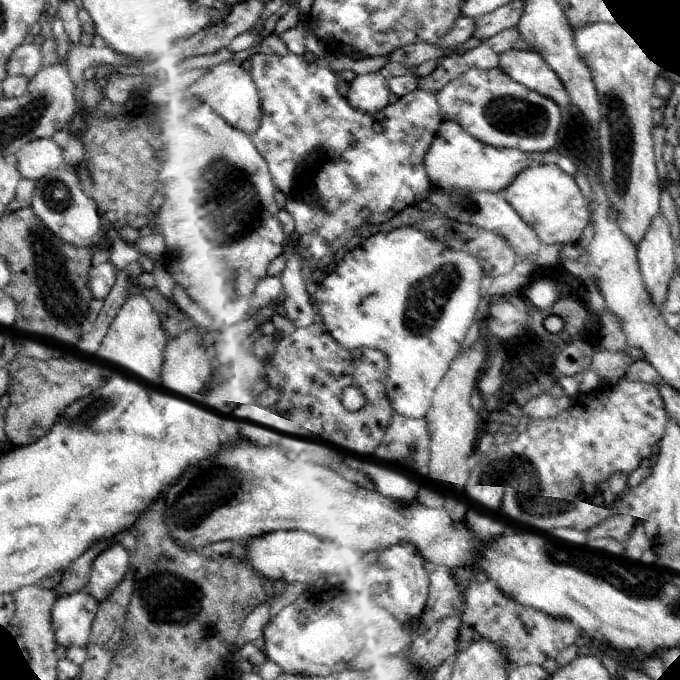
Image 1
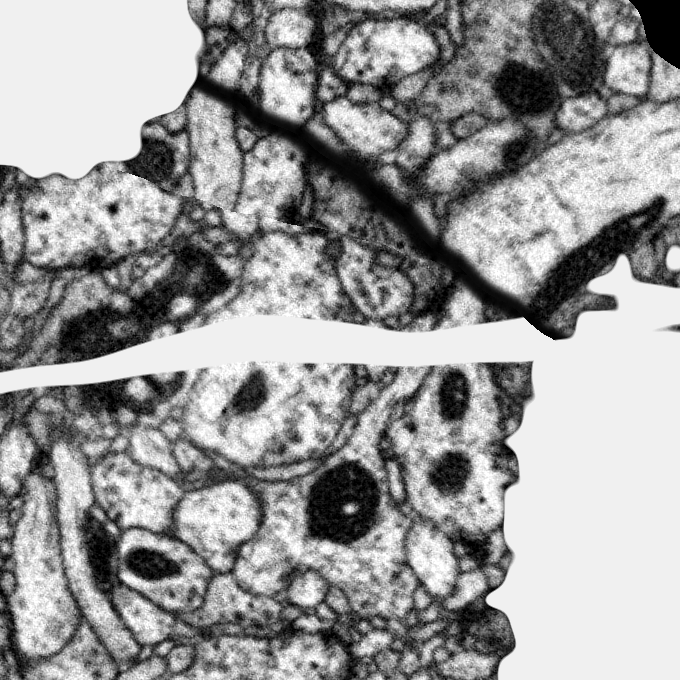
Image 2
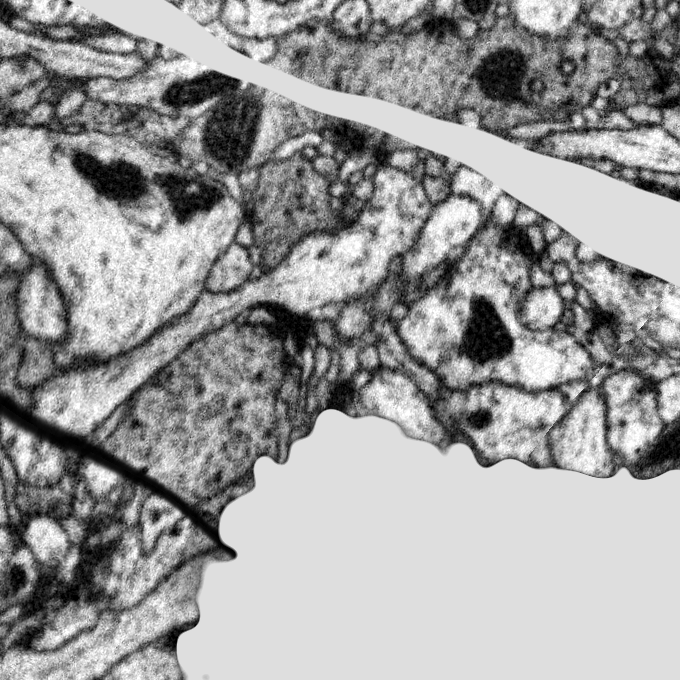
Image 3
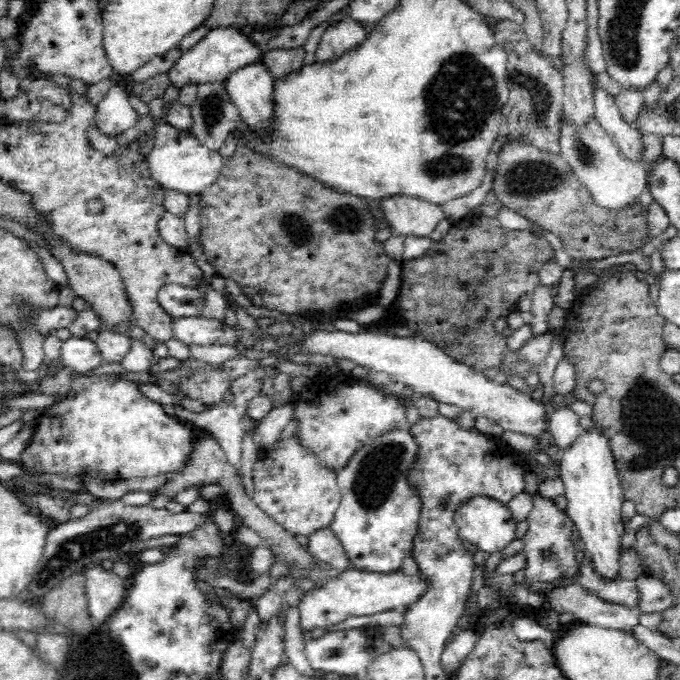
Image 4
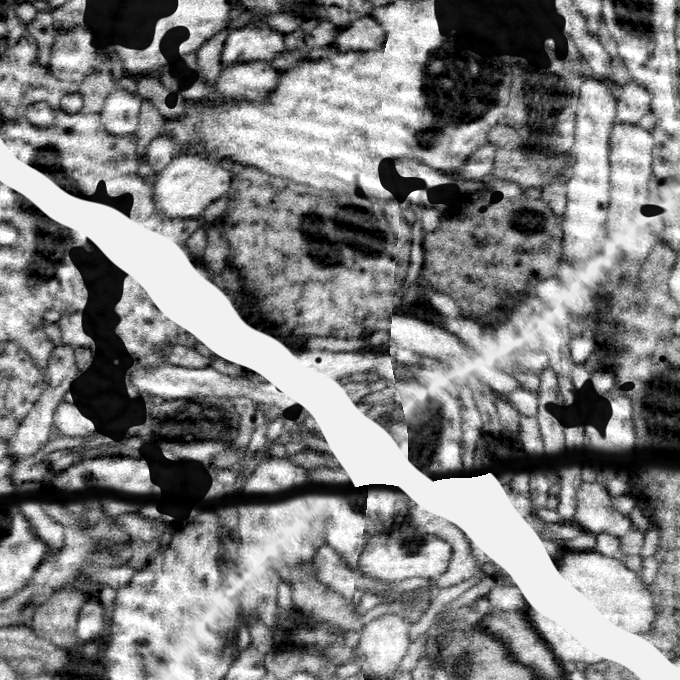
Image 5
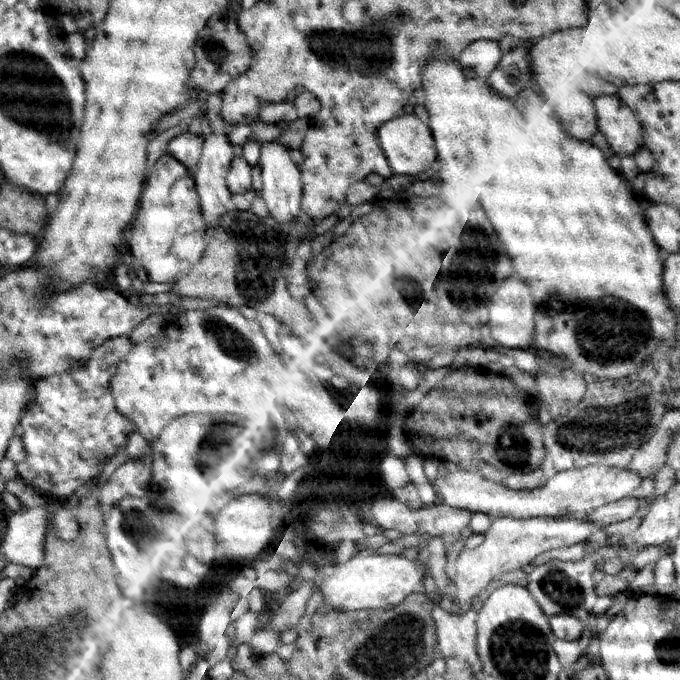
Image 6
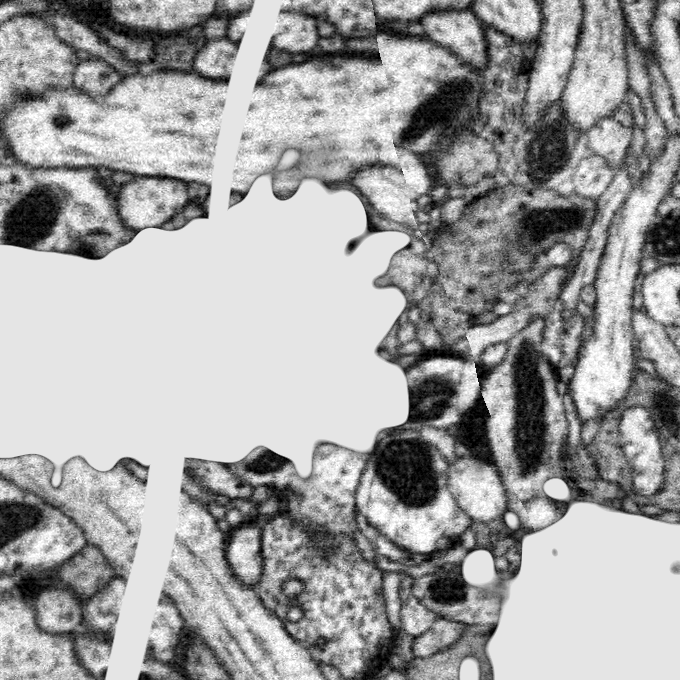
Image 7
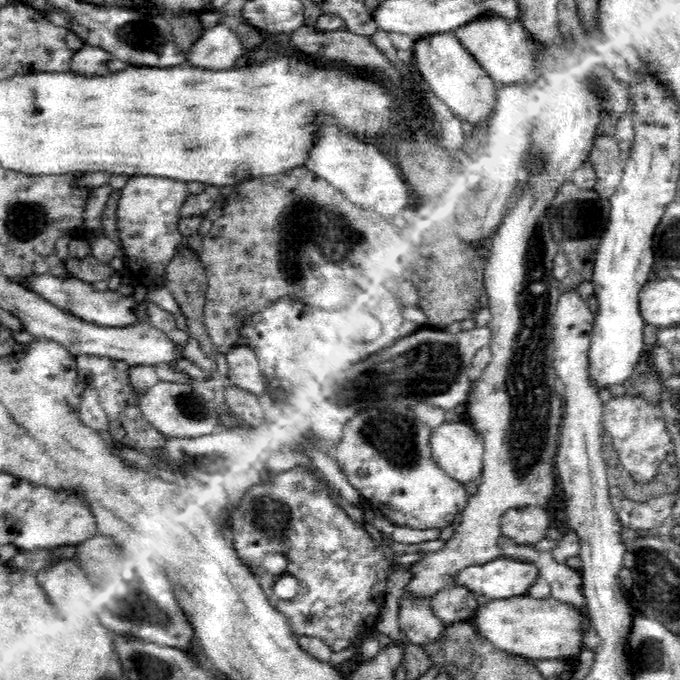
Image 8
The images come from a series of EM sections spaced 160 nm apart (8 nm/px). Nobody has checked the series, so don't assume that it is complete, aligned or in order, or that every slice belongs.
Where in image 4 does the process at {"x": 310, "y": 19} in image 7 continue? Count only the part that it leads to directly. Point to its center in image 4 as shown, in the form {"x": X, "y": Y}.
{"x": 223, "y": 50}

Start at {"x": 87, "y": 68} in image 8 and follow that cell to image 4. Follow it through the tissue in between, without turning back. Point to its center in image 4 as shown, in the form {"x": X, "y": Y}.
{"x": 114, "y": 115}

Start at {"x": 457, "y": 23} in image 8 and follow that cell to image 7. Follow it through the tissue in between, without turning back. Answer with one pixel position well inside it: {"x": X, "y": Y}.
{"x": 404, "y": 1}

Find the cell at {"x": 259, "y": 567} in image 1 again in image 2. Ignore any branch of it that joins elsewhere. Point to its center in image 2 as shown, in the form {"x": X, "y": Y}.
{"x": 368, "y": 130}

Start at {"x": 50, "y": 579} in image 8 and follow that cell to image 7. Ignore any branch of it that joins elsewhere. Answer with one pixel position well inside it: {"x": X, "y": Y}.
{"x": 58, "y": 611}

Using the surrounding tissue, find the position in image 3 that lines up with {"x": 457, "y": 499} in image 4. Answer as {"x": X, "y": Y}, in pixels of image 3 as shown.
{"x": 500, "y": 323}

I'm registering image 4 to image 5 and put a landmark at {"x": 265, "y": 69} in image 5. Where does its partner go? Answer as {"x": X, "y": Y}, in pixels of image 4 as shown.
{"x": 251, "y": 64}

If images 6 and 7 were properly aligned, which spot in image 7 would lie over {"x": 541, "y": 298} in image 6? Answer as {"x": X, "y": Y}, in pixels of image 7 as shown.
{"x": 402, "y": 150}

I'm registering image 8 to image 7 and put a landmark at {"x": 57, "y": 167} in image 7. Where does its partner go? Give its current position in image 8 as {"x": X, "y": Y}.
{"x": 66, "y": 165}

